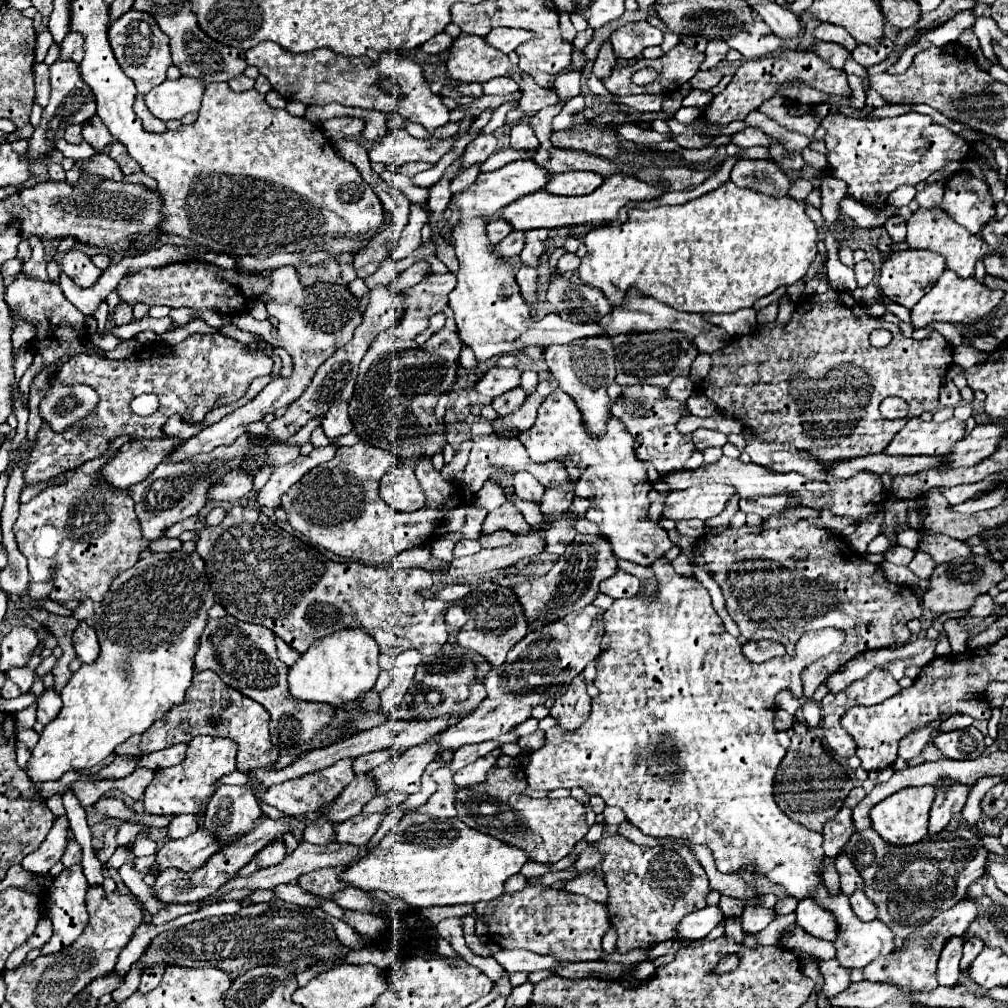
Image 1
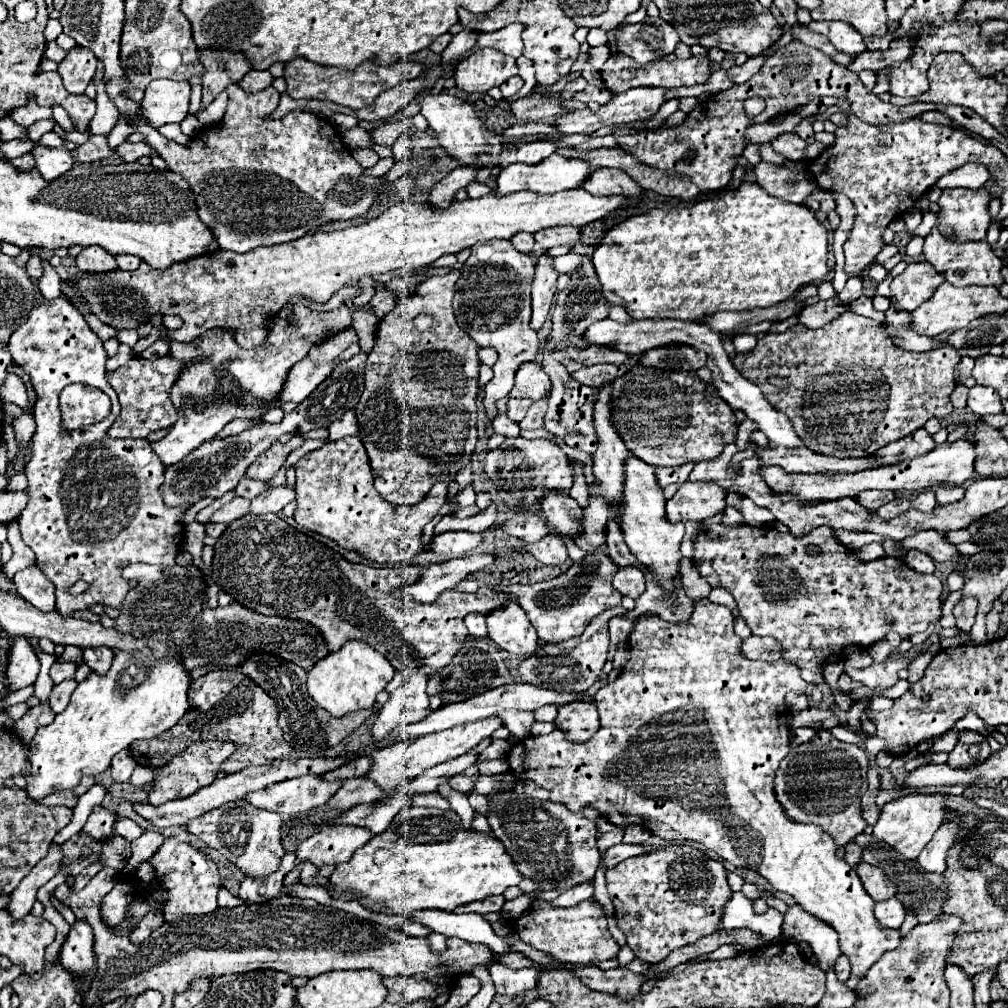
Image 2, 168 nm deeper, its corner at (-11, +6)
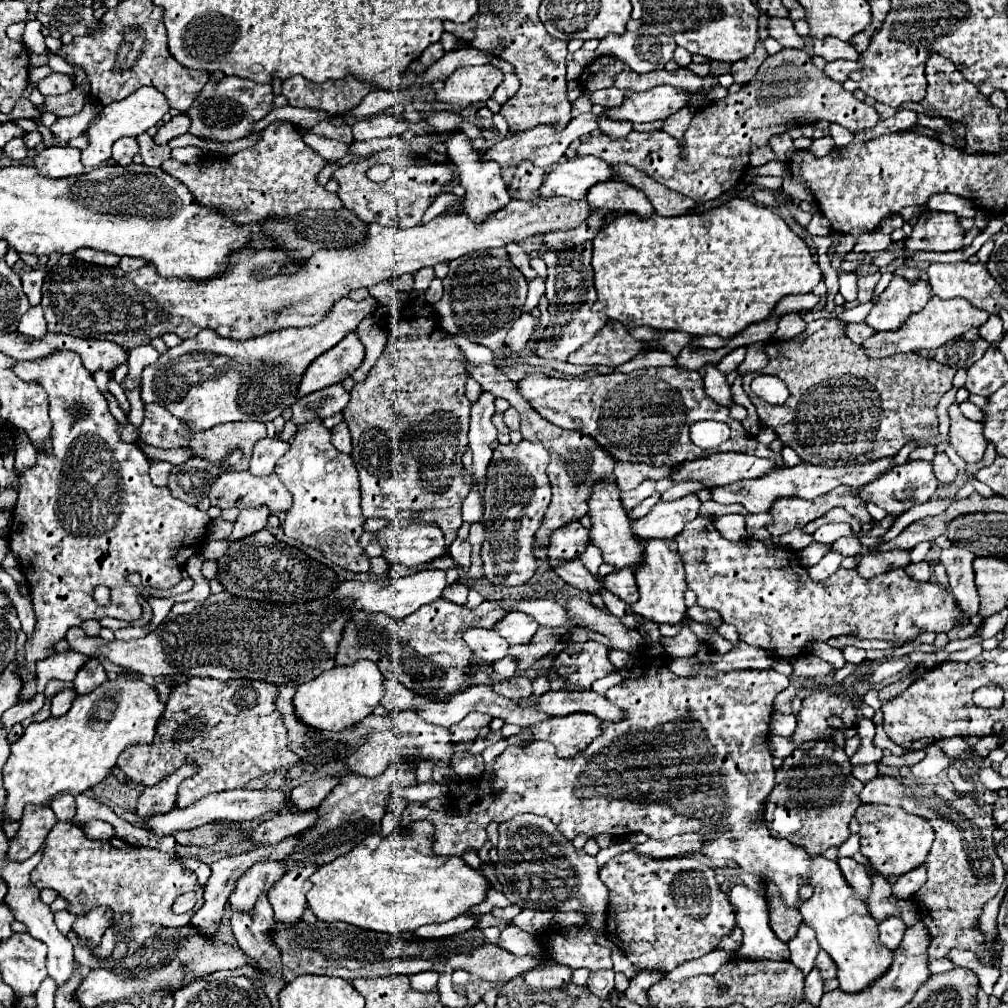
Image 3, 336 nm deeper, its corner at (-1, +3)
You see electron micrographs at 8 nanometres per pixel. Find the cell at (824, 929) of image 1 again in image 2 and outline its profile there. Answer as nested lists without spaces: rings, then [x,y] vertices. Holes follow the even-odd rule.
[[[798,904],[790,906],[790,910],[784,918],[784,924],[782,924],[782,932],[786,938],[796,936],[796,938],[808,942],[812,952],[816,954],[822,970],[828,968],[830,964],[834,966],[836,958],[840,956],[838,934],[834,932],[834,928],[830,928],[828,924],[822,924],[822,920],[818,920],[816,916],[802,912],[802,908],[798,908]]]

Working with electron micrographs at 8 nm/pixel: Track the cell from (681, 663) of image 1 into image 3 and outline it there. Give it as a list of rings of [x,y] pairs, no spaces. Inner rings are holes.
[[[704,643],[700,653],[694,657],[704,663],[704,669],[688,679],[676,677],[668,667],[664,667],[662,659],[652,659],[646,669],[646,677],[626,681],[624,685],[616,685],[606,691],[608,701],[622,707],[628,713],[628,719],[620,723],[602,723],[602,735],[594,739],[586,751],[572,759],[560,759],[548,741],[530,741],[528,745],[506,747],[506,751],[492,763],[492,777],[482,775],[478,781],[470,781],[466,791],[462,791],[462,783],[456,789],[450,789],[450,805],[446,811],[428,809],[424,803],[408,803],[398,815],[398,827],[394,833],[404,835],[410,823],[428,819],[434,823],[432,851],[444,857],[462,857],[468,849],[480,851],[480,847],[488,841],[486,827],[492,821],[500,825],[520,813],[548,817],[568,841],[574,841],[580,833],[594,839],[600,833],[622,837],[640,831],[656,841],[682,833],[700,833],[708,837],[702,855],[712,859],[734,859],[746,873],[772,877],[782,893],[782,901],[788,907],[798,905],[804,923],[816,931],[820,947],[834,959],[840,989],[846,993],[860,993],[864,987],[870,987],[876,979],[880,979],[880,975],[884,975],[884,971],[892,965],[892,951],[888,951],[878,939],[878,923],[872,919],[868,907],[854,897],[854,891],[842,877],[836,861],[822,855],[810,857],[802,847],[796,847],[786,839],[770,837],[756,813],[764,797],[774,787],[774,767],[768,751],[768,721],[774,711],[774,697],[786,689],[790,681],[786,675],[772,669],[716,673],[710,669],[710,655],[710,645]],[[804,883],[814,887],[814,895],[808,901],[800,901],[798,897],[798,889]]]

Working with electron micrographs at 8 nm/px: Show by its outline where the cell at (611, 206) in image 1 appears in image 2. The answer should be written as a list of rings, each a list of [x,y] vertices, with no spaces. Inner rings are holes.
[[[582,188],[562,190],[558,194],[536,194],[536,192],[512,192],[508,196],[496,198],[486,194],[482,198],[468,198],[464,202],[452,202],[450,208],[442,212],[434,212],[426,202],[398,202],[388,208],[382,216],[344,230],[334,232],[318,232],[302,236],[294,242],[286,242],[280,246],[264,246],[254,248],[246,254],[236,254],[228,250],[208,252],[196,256],[186,262],[172,264],[166,270],[154,270],[146,262],[140,264],[138,270],[124,272],[112,270],[104,274],[84,274],[76,280],[80,296],[88,300],[92,312],[100,318],[100,322],[114,328],[136,328],[142,322],[148,322],[154,314],[178,314],[184,320],[184,326],[176,330],[178,342],[192,342],[200,334],[212,328],[236,328],[236,342],[240,348],[256,348],[263,346],[267,337],[266,320],[274,318],[282,306],[288,304],[290,296],[300,294],[314,302],[328,302],[334,292],[338,292],[346,284],[358,282],[362,276],[390,272],[390,270],[414,270],[420,266],[430,266],[442,254],[456,254],[464,248],[474,246],[476,242],[486,242],[492,238],[510,238],[516,232],[538,232],[550,226],[586,226],[594,220],[600,220],[612,212],[616,212],[626,202],[624,196],[592,196]]]

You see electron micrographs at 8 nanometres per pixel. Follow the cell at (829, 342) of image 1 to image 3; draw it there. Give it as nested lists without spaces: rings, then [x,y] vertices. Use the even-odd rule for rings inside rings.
[[[838,319],[828,321],[824,329],[816,331],[816,333],[810,335],[806,341],[800,341],[800,339],[774,341],[774,343],[770,343],[770,345],[766,345],[764,351],[766,351],[766,355],[770,357],[770,361],[768,361],[768,365],[766,365],[760,373],[774,375],[774,377],[778,377],[778,379],[782,379],[782,381],[786,383],[786,387],[788,387],[788,391],[790,391],[786,403],[784,403],[784,405],[770,405],[770,403],[762,401],[760,397],[756,397],[756,395],[752,393],[752,389],[750,389],[750,383],[752,383],[752,379],[756,377],[756,373],[744,375],[744,377],[742,377],[742,387],[744,387],[744,391],[748,393],[748,397],[752,399],[752,403],[756,405],[760,421],[762,421],[766,427],[770,427],[770,429],[778,435],[778,439],[780,439],[786,447],[794,449],[794,451],[802,457],[802,461],[806,461],[806,463],[824,465],[824,467],[826,467],[826,465],[828,465],[828,467],[836,467],[836,463],[868,463],[868,461],[880,459],[880,457],[894,457],[894,455],[896,455],[904,445],[908,445],[910,441],[926,443],[926,441],[930,441],[932,437],[938,435],[938,413],[936,413],[936,405],[938,405],[940,397],[942,397],[948,389],[952,389],[954,369],[952,369],[952,367],[946,367],[946,365],[942,365],[942,363],[938,363],[936,359],[926,359],[926,357],[920,357],[918,353],[902,353],[902,355],[892,355],[892,357],[886,357],[886,359],[870,359],[870,357],[862,351],[860,345],[856,345],[856,343],[852,343],[848,337],[844,337],[844,323],[838,321]]]

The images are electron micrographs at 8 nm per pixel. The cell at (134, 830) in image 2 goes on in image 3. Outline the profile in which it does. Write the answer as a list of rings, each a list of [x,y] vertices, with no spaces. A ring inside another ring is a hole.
[[[92,819],[90,823],[76,823],[76,827],[80,827],[90,839],[106,840],[116,836],[112,825],[98,819]]]

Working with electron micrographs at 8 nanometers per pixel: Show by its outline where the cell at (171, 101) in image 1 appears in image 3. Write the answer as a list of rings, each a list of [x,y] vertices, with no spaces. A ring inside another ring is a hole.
[[[142,87],[136,93],[132,93],[130,97],[106,105],[88,123],[88,127],[84,131],[86,137],[88,137],[88,147],[82,151],[82,163],[88,169],[102,165],[104,161],[110,159],[112,145],[116,143],[116,139],[120,139],[120,137],[136,137],[136,135],[148,131],[150,127],[154,127],[154,125],[158,125],[162,121],[162,117],[168,113],[168,109],[170,109],[170,105],[168,105],[166,97],[158,89],[154,89],[154,87]]]

